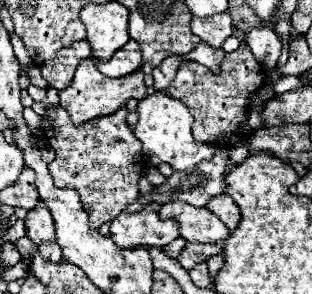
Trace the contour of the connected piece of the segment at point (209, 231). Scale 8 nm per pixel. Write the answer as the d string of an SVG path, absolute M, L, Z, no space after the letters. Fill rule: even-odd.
M169 201L159 209L161 219L177 219L179 233L187 241L197 243L217 243L229 237L227 225L211 213L207 207L193 207L185 201Z

